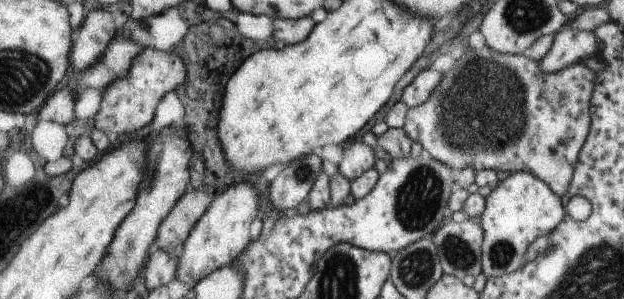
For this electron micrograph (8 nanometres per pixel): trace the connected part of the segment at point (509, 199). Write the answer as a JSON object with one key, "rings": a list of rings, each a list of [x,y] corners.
{"rings":[[[523,171],[501,175],[486,197],[486,209],[479,218],[484,230],[483,274],[487,278],[500,277],[521,268],[527,245],[538,236],[549,235],[564,214],[561,198],[538,177]]]}

